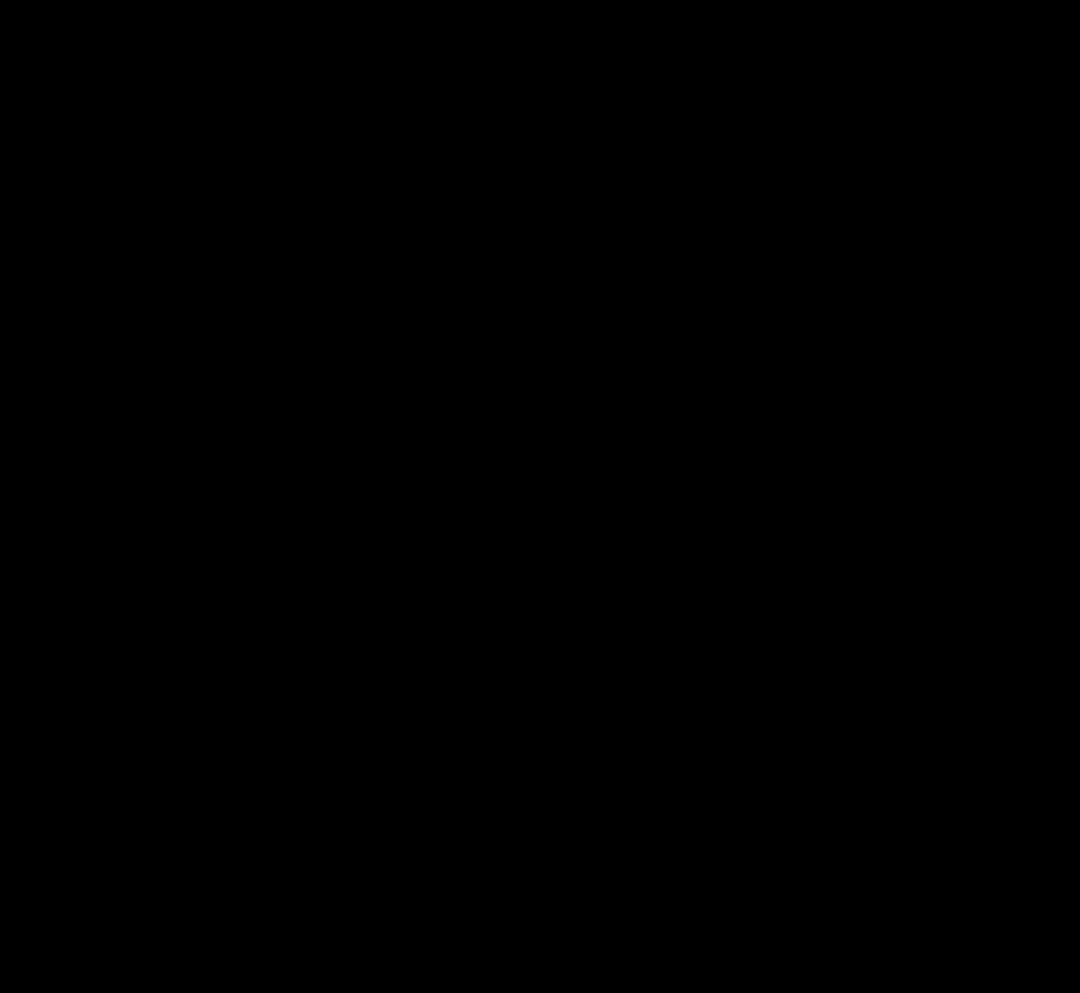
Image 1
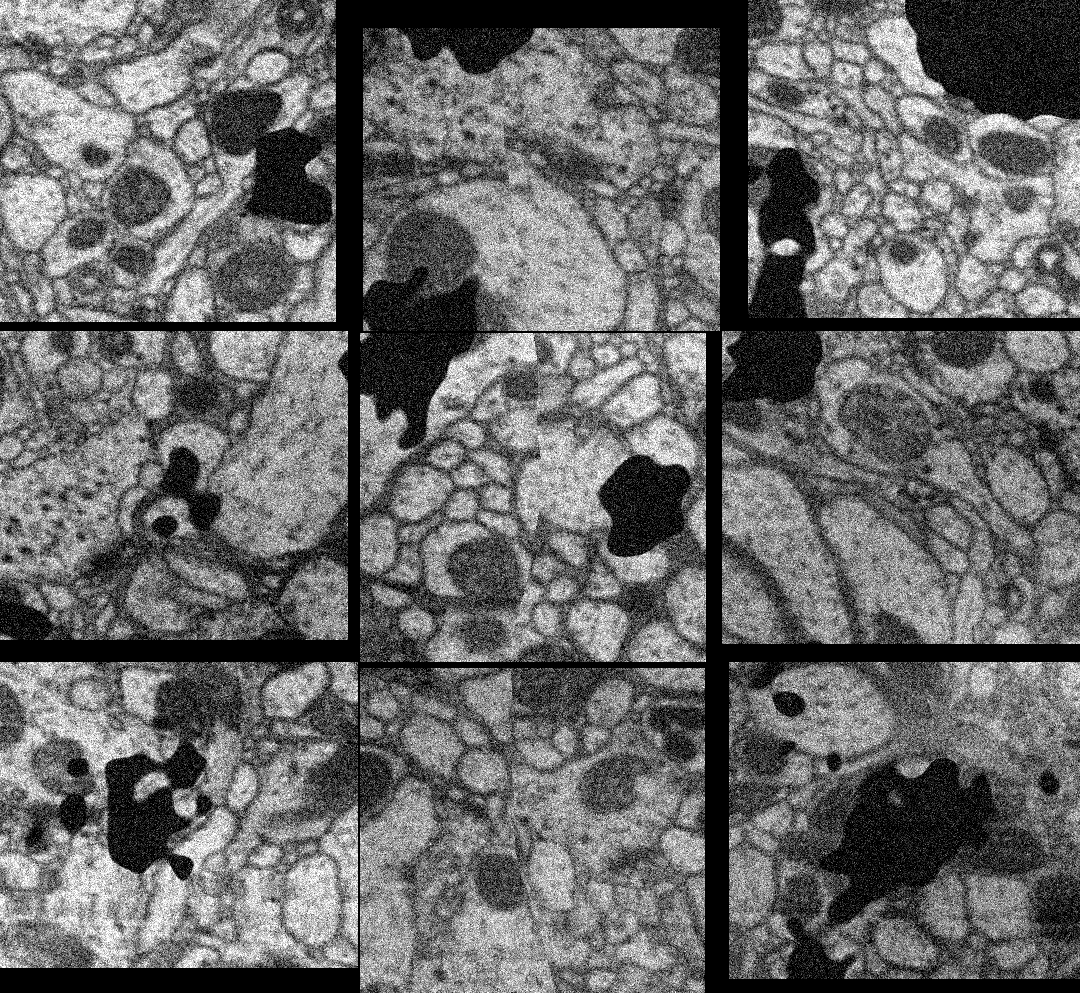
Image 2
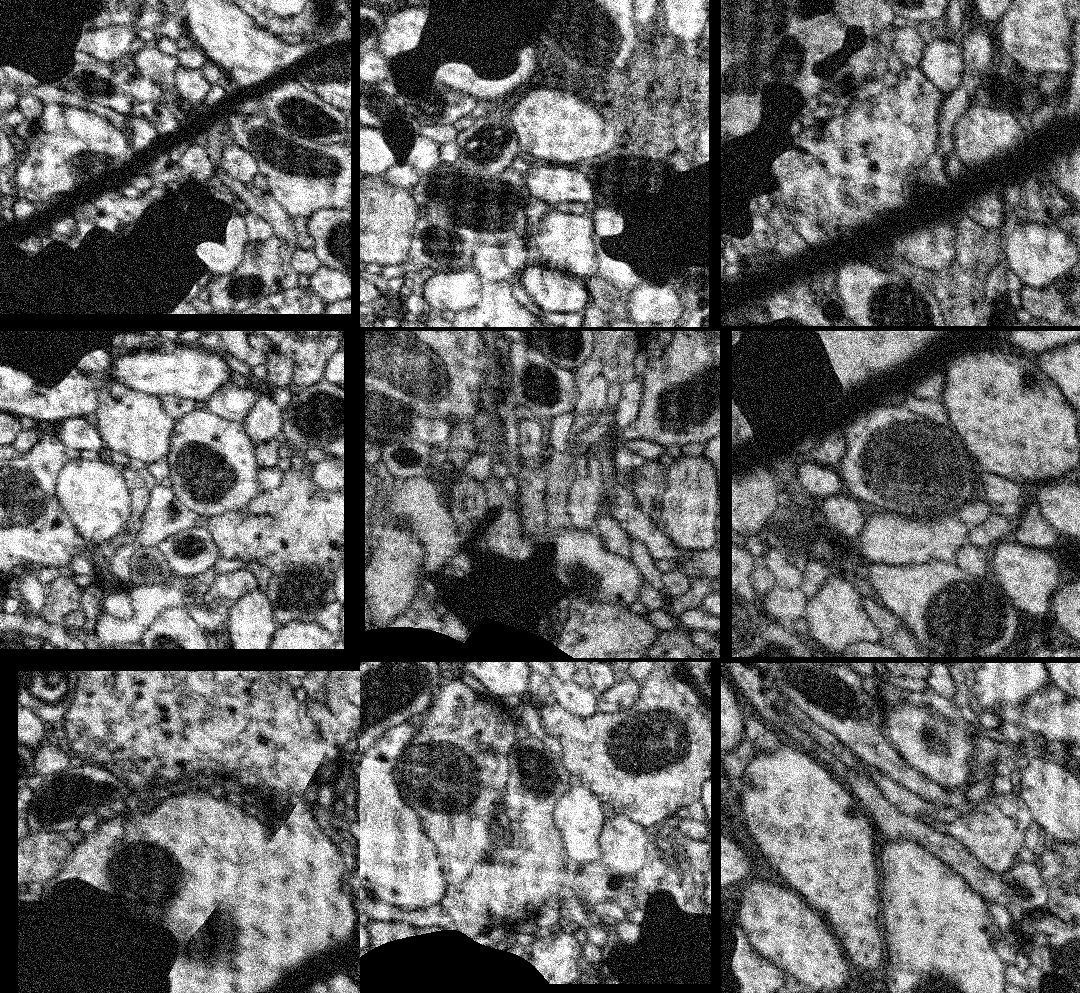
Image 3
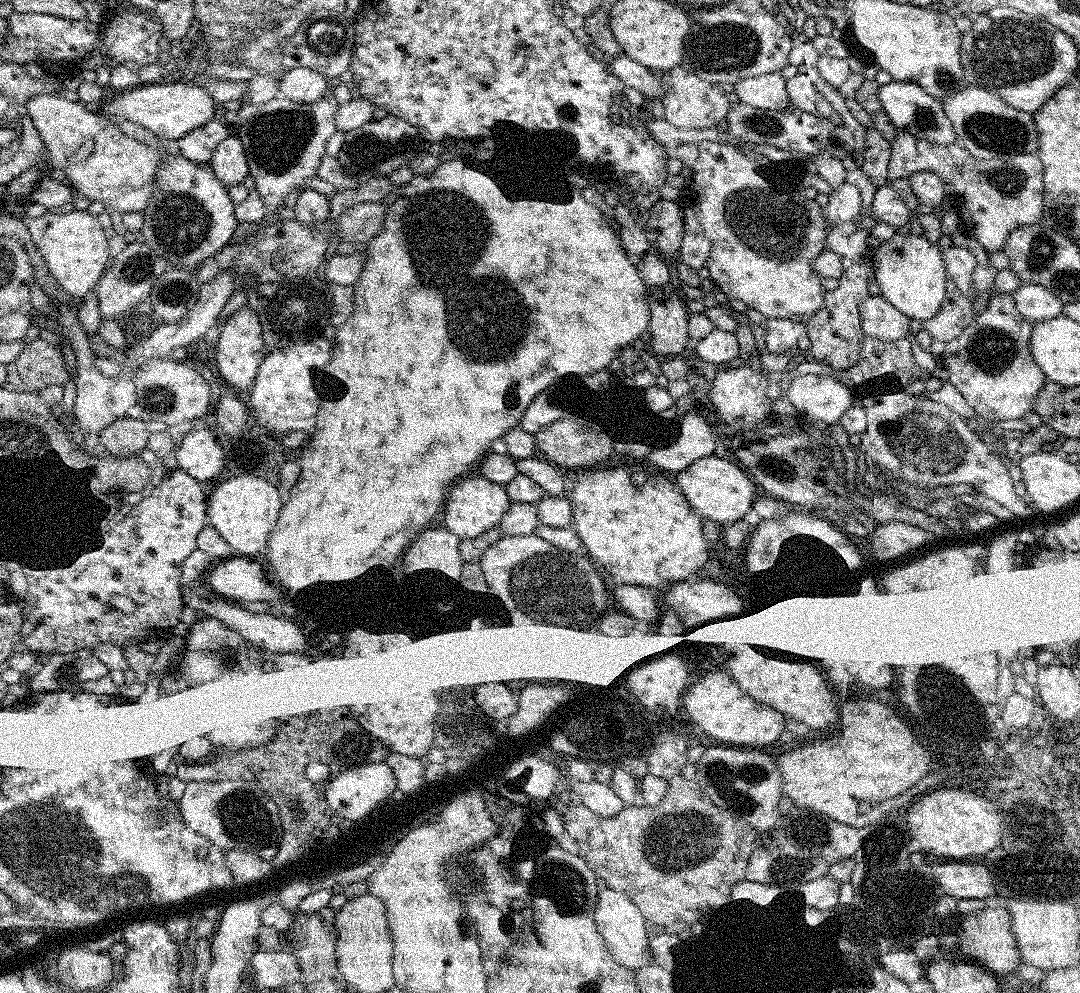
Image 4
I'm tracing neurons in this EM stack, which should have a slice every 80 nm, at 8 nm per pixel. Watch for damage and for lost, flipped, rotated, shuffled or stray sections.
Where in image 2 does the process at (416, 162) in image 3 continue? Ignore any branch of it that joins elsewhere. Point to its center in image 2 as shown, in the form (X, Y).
(777, 820)

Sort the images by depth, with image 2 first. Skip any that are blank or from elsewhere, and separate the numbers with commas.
2, 4, 3

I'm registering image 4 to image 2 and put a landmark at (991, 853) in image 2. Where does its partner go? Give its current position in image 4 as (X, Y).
(1041, 880)

